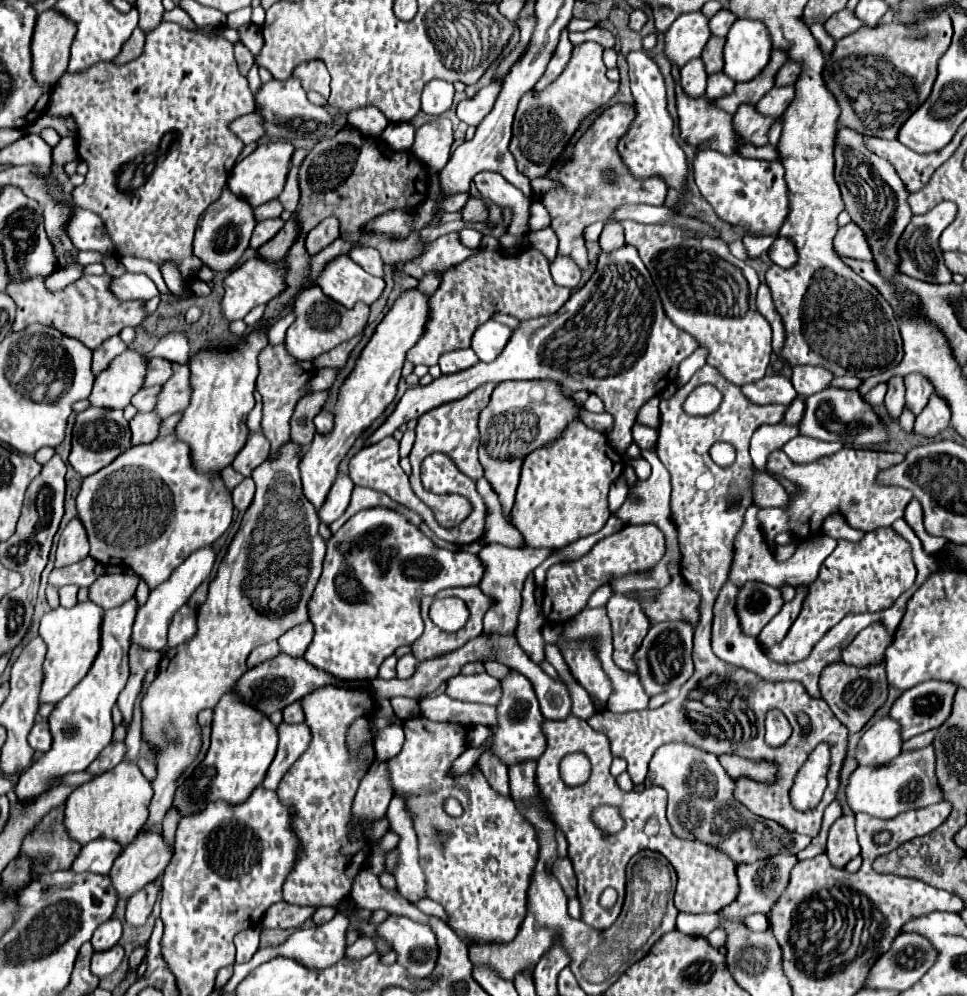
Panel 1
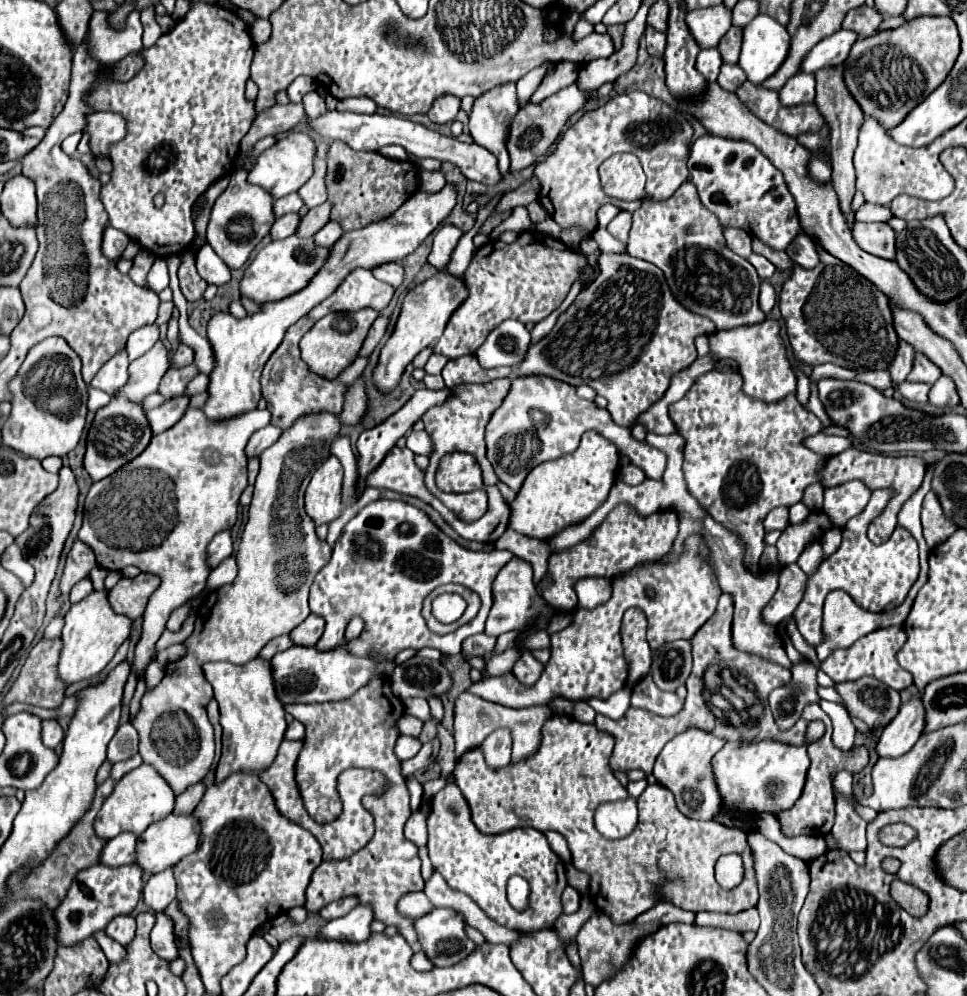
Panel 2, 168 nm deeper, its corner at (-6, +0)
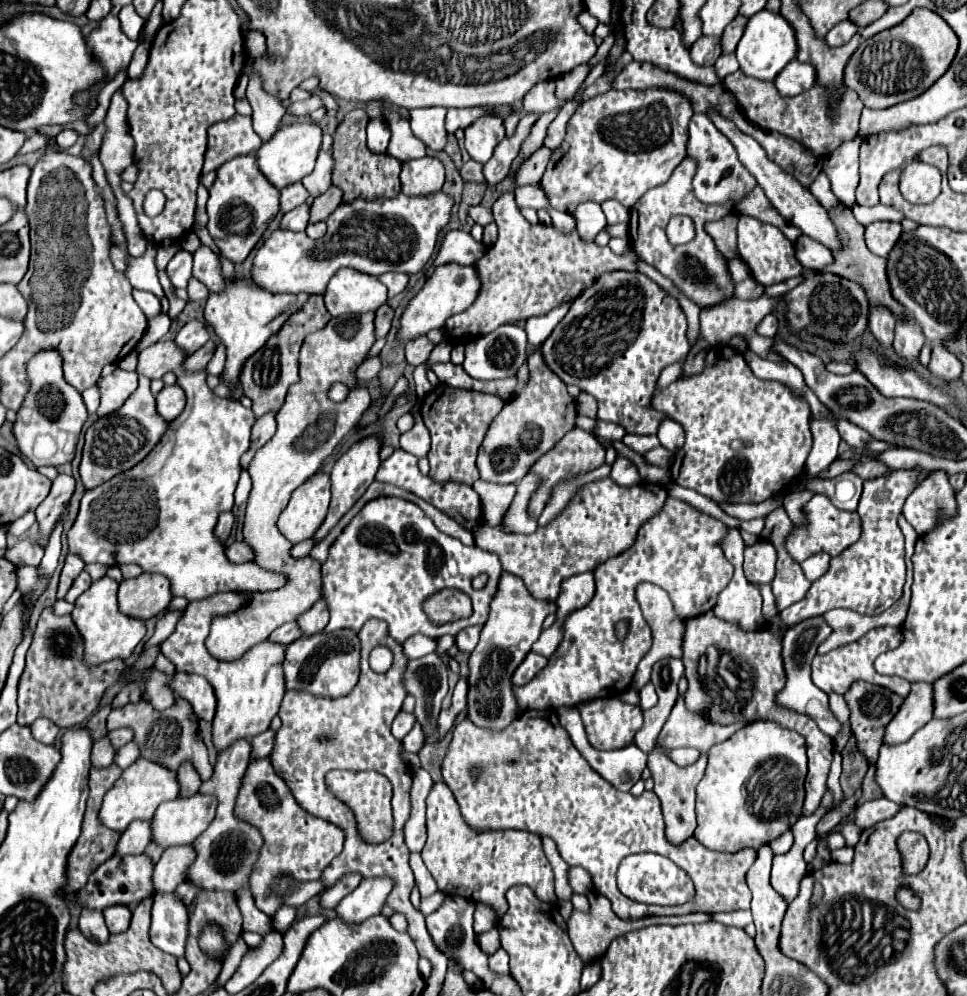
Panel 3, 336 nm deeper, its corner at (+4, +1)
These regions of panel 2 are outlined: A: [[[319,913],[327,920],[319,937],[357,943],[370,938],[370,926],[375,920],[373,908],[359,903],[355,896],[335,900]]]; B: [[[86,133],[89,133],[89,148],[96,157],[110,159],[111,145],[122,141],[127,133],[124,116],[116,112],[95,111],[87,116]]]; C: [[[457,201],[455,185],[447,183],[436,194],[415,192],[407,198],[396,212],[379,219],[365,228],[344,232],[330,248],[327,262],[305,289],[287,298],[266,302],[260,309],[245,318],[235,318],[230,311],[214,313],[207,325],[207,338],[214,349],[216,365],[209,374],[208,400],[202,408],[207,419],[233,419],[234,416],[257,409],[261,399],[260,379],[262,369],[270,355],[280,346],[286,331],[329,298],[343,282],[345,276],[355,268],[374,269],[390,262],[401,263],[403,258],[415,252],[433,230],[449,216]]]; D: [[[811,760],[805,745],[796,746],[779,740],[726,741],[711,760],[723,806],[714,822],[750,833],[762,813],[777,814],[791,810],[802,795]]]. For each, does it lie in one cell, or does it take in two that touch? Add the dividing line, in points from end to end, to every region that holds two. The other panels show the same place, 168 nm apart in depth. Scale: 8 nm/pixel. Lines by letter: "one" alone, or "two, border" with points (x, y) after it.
A: two, border (359, 903), (345, 914), (327, 921)
B: one
C: one
D: one

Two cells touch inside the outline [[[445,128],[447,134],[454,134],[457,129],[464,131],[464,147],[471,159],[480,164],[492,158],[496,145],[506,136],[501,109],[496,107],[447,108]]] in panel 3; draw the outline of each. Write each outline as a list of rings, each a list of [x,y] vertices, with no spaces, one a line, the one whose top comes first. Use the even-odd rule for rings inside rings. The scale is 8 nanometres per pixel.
[[[472,107],[472,108],[447,108],[445,117],[445,128],[447,134],[451,134],[457,130],[464,130],[468,127],[478,116],[485,114],[485,112],[492,112],[493,114],[501,113],[501,109],[496,107]]]
[[[485,112],[463,131],[466,151],[480,164],[486,164],[492,158],[496,145],[506,136],[502,113]]]

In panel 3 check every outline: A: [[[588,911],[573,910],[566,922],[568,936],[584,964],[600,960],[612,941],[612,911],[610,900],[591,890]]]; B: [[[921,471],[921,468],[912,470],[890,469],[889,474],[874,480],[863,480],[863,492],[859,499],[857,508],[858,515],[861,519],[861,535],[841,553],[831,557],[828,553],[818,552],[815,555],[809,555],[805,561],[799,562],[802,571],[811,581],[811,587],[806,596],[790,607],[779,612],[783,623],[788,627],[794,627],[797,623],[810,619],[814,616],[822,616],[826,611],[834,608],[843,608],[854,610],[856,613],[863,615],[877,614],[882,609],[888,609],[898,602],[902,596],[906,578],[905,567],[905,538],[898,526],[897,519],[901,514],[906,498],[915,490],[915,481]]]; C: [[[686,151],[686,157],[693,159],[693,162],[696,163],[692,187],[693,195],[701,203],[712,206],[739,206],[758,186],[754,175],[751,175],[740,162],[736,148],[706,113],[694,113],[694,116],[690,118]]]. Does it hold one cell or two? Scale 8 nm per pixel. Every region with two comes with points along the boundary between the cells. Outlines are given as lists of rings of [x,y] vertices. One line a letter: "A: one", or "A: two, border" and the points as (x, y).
A: one
B: two, border (831, 557), (827, 569), (811, 582)
C: one

